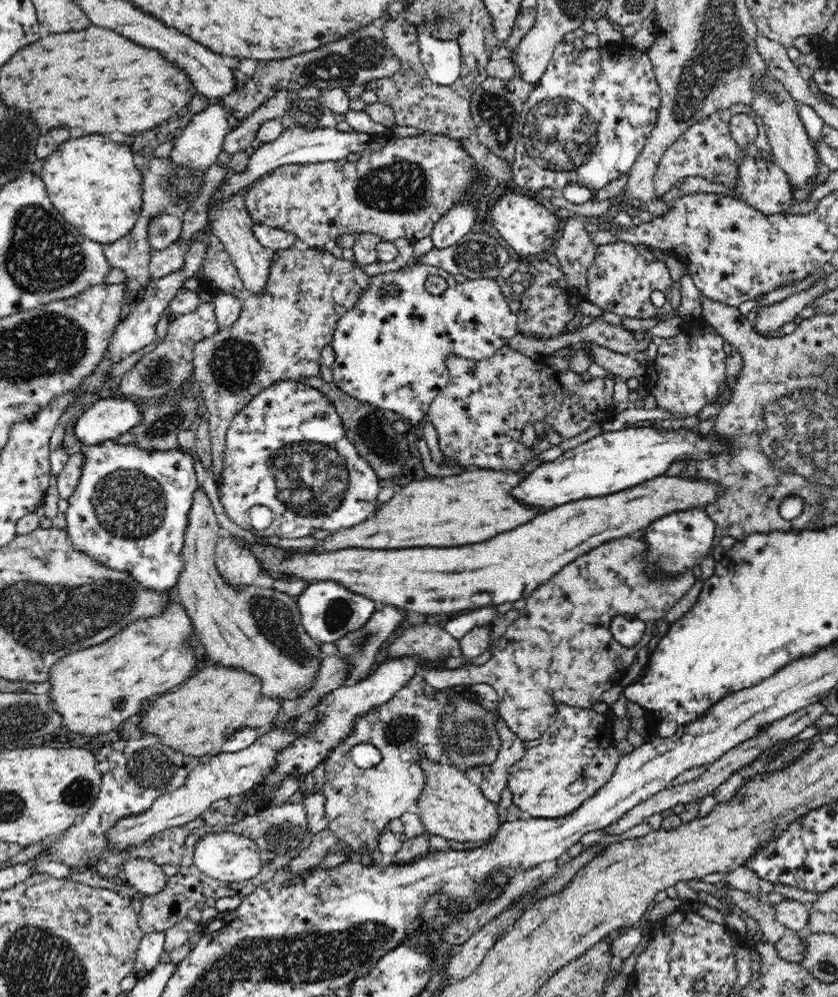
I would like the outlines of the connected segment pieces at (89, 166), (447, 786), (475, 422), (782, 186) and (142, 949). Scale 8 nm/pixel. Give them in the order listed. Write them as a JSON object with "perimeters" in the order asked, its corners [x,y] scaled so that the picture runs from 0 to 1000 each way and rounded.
{"perimeters":[[[[110,134],[74,142],[54,161],[48,177],[61,205],[100,238],[121,246],[129,245],[148,237],[162,225],[169,210],[172,178],[150,144],[138,144]]],[[[501,762],[507,778],[507,787],[495,811],[500,815],[512,837],[527,839],[544,845],[573,845],[587,841],[597,825],[591,806],[579,799],[572,789],[572,781],[562,779],[536,765],[516,762]]],[[[605,346],[578,361],[535,356],[529,364],[536,371],[536,382],[513,404],[511,413],[511,422],[521,432],[524,449],[537,460],[537,465],[526,465],[529,467],[556,467],[555,471],[573,469],[625,473],[646,465],[640,460],[640,449],[625,448],[621,442],[621,434],[626,425],[636,426],[640,422],[649,422],[652,428],[659,429],[675,441],[702,431],[706,425],[721,425],[736,414],[730,405],[735,380],[706,379],[705,382],[697,383],[692,375],[681,371],[668,374],[650,359],[637,363],[635,359],[609,350]]],[[[891,157],[879,161],[879,166],[882,166],[882,183],[872,187],[881,196],[871,199],[883,201],[915,215],[934,214],[944,207],[946,194],[940,177],[925,163]]],[[[198,934],[179,935],[169,940],[159,971],[161,979],[171,980],[190,966],[191,957],[202,948],[202,943],[203,936]]]]}

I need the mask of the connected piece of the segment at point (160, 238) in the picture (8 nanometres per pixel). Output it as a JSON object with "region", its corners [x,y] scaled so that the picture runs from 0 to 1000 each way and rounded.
{"region":[[[206,212],[193,214],[191,218],[184,219],[174,230],[177,230],[177,244],[186,251],[200,249],[205,243],[215,239],[218,220]]]}

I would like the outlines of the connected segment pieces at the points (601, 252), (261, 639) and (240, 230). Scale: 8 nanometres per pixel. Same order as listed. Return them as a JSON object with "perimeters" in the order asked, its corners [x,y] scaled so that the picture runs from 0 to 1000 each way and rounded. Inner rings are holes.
{"perimeters":[[[[740,241],[712,247],[710,260],[700,276],[702,295],[698,303],[716,308],[721,313],[734,313],[749,319],[778,319],[786,315],[801,317],[805,312],[800,306],[802,283],[795,263],[783,260],[777,253],[759,245]],[[780,291],[794,295],[794,305],[785,309],[776,300]]],[[[236,487],[224,514],[224,530],[220,534],[220,548],[215,554],[215,561],[220,561],[220,572],[215,574],[211,582],[212,602],[234,630],[240,650],[248,652],[245,660],[253,660],[246,663],[270,670],[285,670],[296,674],[296,677],[305,678],[313,684],[313,696],[320,700],[352,702],[375,687],[383,661],[387,660],[383,646],[372,641],[363,631],[351,599],[327,590],[304,587],[282,590],[267,583],[257,567],[257,546],[264,535],[253,505],[246,498],[243,490]]],[[[284,195],[265,204],[251,203],[248,215],[248,225],[251,225],[254,237],[261,240],[261,243],[274,256],[277,265],[282,267],[282,272],[284,272],[292,290],[300,295],[310,295],[320,284],[321,274],[323,273],[322,265],[328,251],[315,248],[303,238],[303,234],[301,234],[303,222],[296,214],[292,201]]]]}

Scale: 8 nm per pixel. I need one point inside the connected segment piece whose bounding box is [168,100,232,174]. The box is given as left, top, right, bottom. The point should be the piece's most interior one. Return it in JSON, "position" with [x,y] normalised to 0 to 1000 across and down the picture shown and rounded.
{"position":[237,146]}

